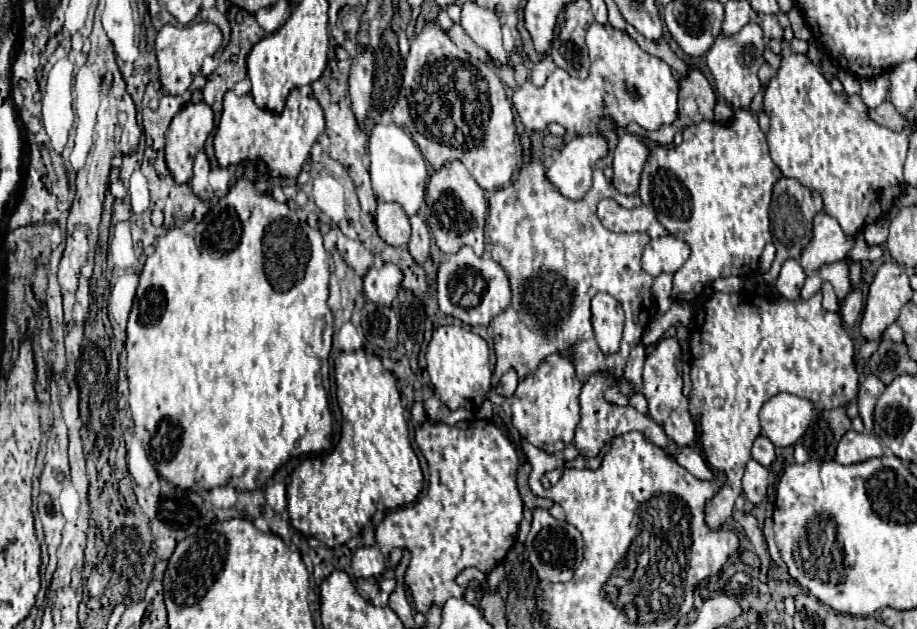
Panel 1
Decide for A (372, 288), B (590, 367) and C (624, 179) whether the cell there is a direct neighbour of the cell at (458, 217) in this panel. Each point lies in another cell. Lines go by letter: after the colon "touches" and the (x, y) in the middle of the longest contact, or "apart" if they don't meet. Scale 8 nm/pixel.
A: apart
B: touches (485, 233)
C: apart

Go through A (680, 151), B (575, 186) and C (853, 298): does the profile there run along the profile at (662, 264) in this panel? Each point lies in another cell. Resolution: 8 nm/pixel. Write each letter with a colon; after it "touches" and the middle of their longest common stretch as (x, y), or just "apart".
A: touches (689, 249)
B: apart
C: apart

